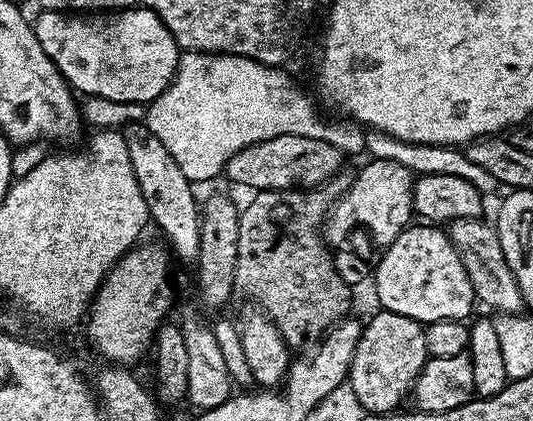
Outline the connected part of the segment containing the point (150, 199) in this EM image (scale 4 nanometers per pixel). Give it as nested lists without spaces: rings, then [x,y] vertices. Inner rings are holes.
[[[146,123],[122,126],[125,148],[129,150],[129,163],[133,163],[133,175],[137,175],[137,187],[141,187],[141,195],[145,195],[145,207],[148,218],[165,236],[171,240],[170,248],[183,261],[198,262],[200,206],[195,205],[195,193],[192,182],[188,181],[177,160],[169,155],[169,151],[150,130]]]

